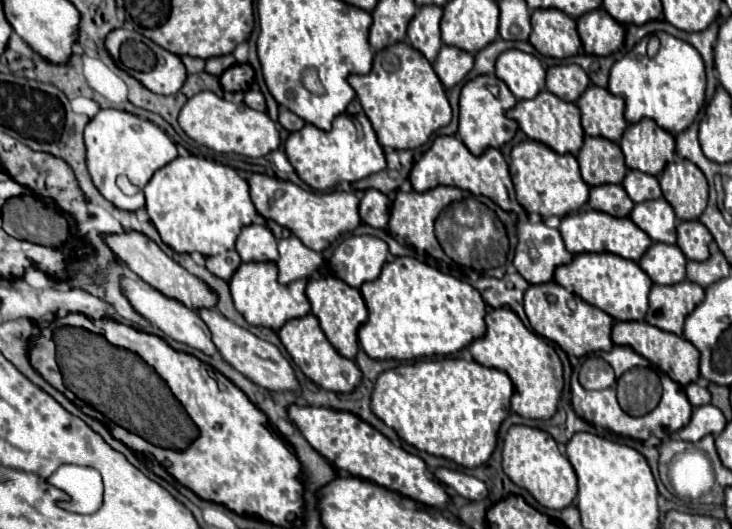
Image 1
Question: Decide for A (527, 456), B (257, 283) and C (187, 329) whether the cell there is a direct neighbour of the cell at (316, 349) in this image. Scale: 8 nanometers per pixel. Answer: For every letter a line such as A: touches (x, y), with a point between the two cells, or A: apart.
A: apart
B: touches (293, 318)
C: apart

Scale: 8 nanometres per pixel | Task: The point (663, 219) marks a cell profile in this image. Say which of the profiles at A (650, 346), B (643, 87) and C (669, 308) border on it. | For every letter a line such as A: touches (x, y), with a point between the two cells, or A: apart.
A: apart
B: apart
C: apart

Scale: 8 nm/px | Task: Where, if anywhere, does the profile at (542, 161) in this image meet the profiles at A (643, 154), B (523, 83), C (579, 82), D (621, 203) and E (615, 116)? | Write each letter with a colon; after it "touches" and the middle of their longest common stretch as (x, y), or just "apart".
A: apart
B: apart
C: apart
D: touches (588, 197)
E: apart

